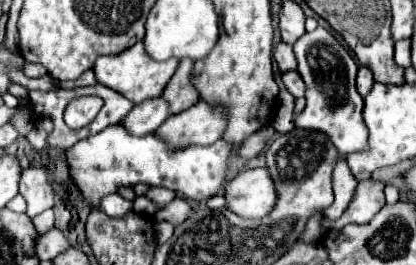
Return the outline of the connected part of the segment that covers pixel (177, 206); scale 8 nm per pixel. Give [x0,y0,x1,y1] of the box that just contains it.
[155,198,191,224]

